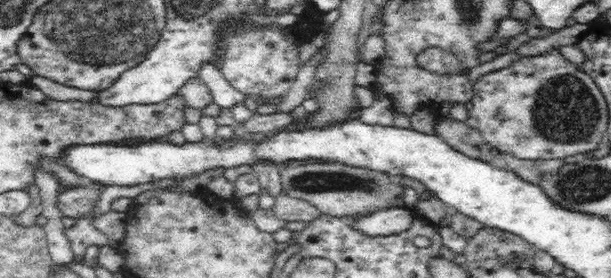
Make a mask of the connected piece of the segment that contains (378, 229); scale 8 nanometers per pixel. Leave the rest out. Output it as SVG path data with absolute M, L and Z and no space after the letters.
M391 207L377 210L357 220L355 229L365 231L367 235L379 236L398 233L409 229L416 219L413 212L403 207Z

